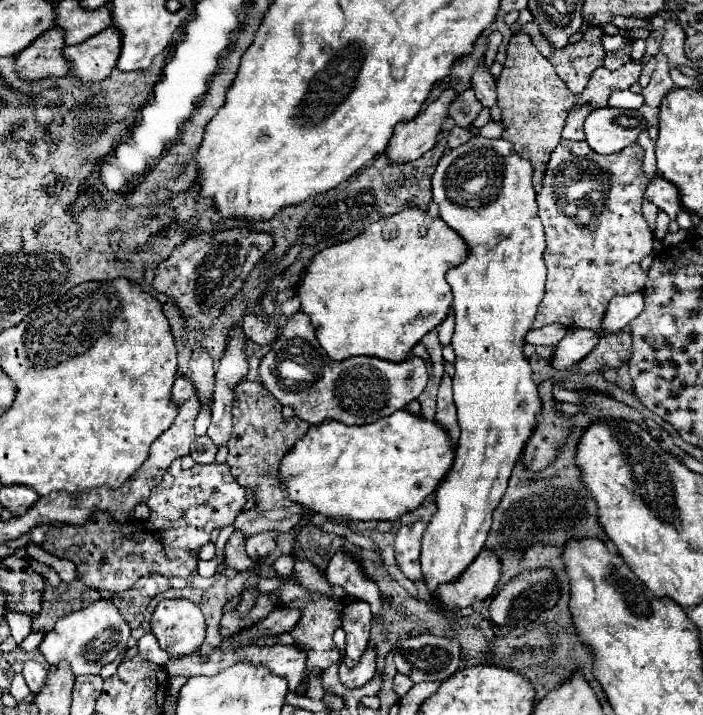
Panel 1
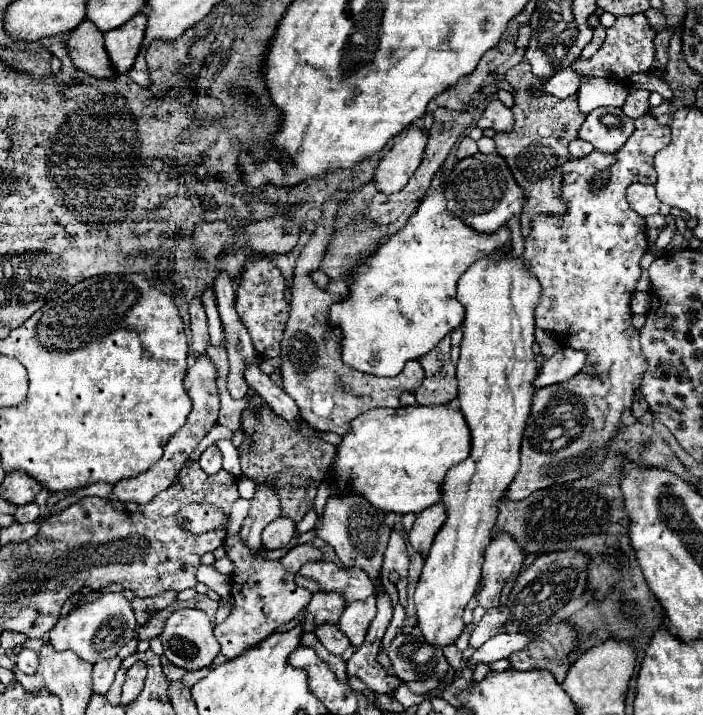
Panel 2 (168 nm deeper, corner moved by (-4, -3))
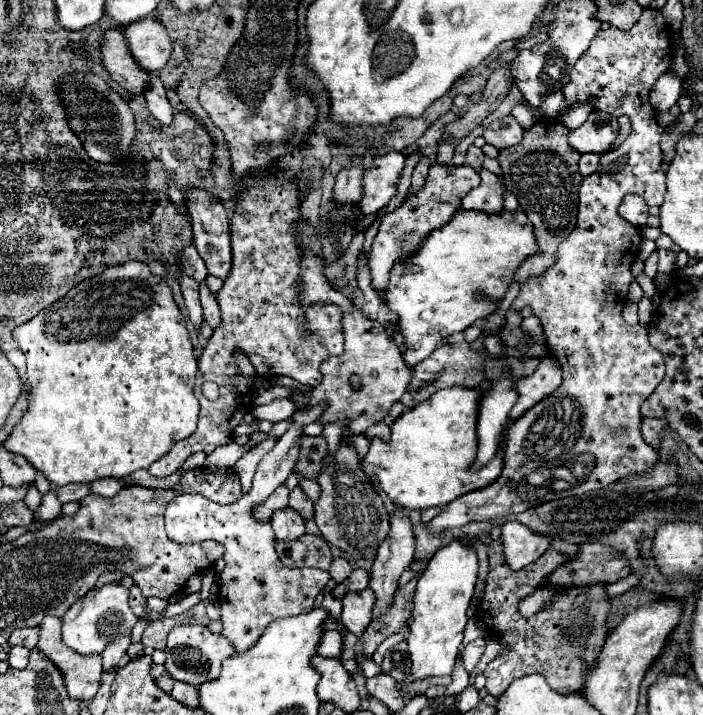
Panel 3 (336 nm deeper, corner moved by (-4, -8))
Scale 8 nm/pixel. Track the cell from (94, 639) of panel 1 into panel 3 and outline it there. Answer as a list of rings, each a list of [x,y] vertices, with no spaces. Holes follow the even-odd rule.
[[[108,582],[102,588],[90,590],[68,608],[64,614],[62,640],[80,654],[96,654],[102,652],[116,636],[120,636],[120,632],[132,630],[136,620],[136,614],[128,606],[128,588],[124,588],[120,582]]]

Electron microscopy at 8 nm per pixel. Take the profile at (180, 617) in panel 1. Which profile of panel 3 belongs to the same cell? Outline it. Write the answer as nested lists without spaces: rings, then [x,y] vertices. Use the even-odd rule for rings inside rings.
[[[176,626],[168,634],[166,654],[166,670],[172,678],[192,686],[202,686],[204,682],[216,680],[220,676],[220,662],[234,654],[234,646],[228,638],[222,634],[212,634],[206,626]]]

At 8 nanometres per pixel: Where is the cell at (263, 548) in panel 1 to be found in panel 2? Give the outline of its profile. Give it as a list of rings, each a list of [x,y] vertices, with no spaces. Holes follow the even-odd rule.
[[[278,517],[276,521],[272,521],[264,531],[262,531],[262,545],[266,549],[282,549],[286,547],[292,537],[294,537],[294,527],[292,525],[292,519],[284,519],[284,517]]]

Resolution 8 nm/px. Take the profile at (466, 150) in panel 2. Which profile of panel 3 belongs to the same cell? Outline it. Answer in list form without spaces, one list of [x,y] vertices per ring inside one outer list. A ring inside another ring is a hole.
[[[470,146],[470,148],[468,148],[468,154],[466,154],[466,162],[468,162],[468,166],[472,166],[476,172],[480,172],[480,170],[482,170],[482,162],[484,162],[482,150],[476,148],[476,146]]]

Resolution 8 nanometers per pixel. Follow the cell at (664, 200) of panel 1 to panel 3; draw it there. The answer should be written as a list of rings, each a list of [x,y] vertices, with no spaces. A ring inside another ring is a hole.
[[[628,194],[628,196],[622,200],[622,204],[618,206],[618,214],[620,214],[626,222],[630,222],[630,224],[634,224],[634,226],[646,226],[648,204],[644,202],[644,198]]]

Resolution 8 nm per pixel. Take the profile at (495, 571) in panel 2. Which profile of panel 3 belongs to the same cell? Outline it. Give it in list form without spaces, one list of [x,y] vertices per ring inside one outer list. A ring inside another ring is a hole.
[[[508,520],[502,524],[502,544],[506,564],[514,570],[522,570],[546,552],[546,548],[550,546],[550,538],[526,528],[516,520]]]

